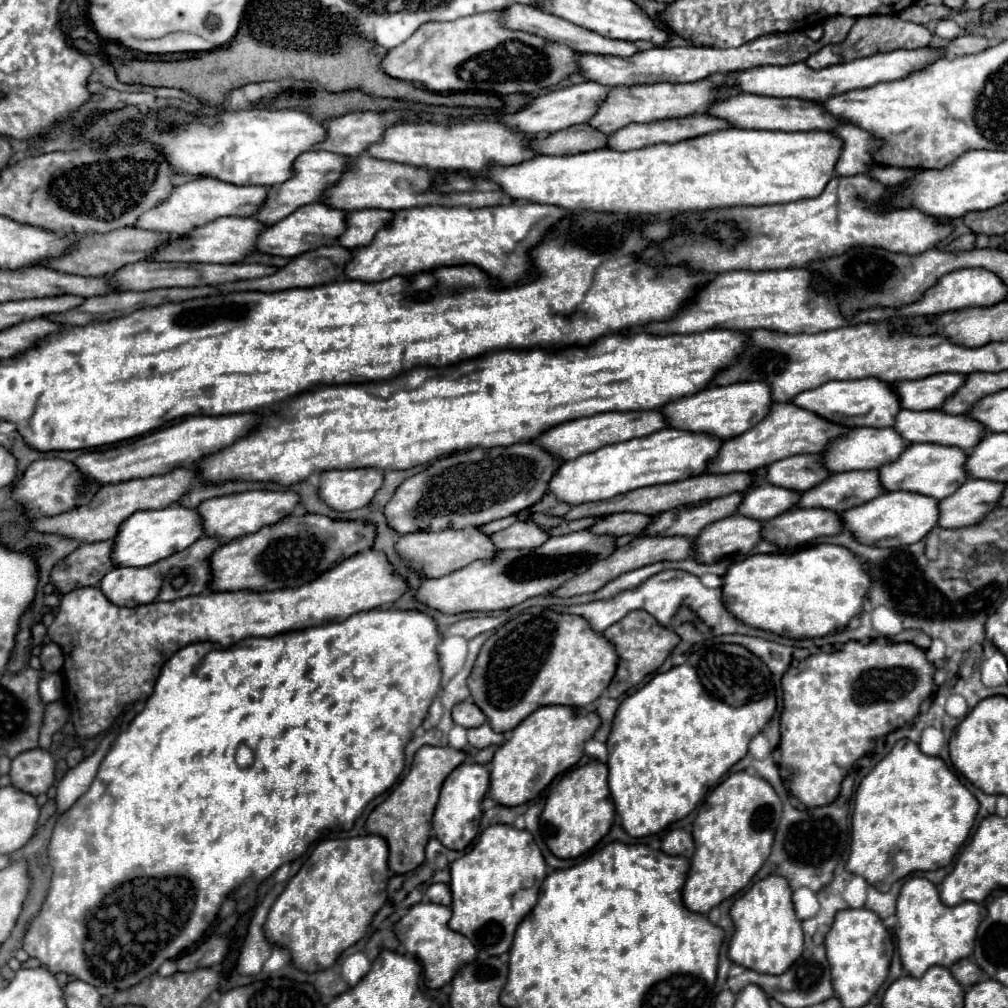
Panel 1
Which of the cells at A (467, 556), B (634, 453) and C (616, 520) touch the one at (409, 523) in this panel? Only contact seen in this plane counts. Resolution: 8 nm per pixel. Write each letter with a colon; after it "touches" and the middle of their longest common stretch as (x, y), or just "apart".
A: touches (438, 531)
B: touches (551, 476)
C: apart

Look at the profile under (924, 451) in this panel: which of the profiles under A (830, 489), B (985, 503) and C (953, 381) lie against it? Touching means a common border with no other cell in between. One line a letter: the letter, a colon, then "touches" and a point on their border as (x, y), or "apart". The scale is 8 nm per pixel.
A: touches (879, 481)
B: touches (955, 490)
C: apart

